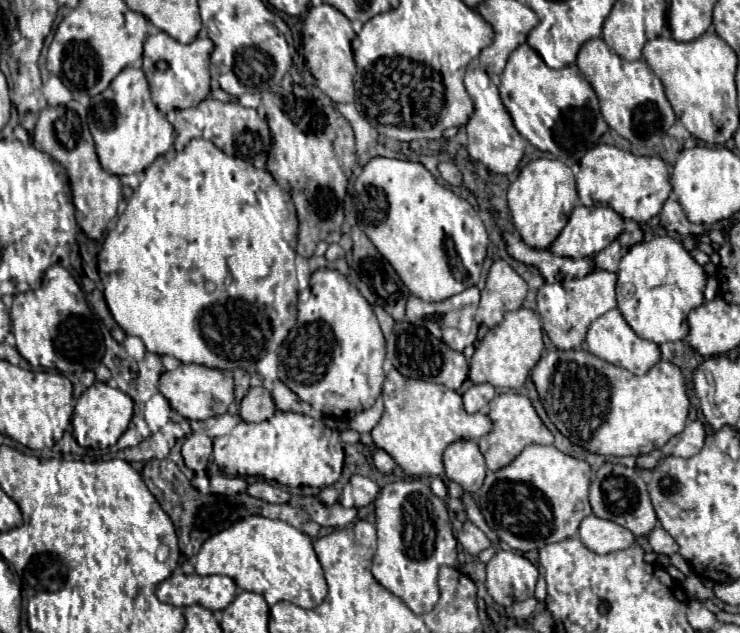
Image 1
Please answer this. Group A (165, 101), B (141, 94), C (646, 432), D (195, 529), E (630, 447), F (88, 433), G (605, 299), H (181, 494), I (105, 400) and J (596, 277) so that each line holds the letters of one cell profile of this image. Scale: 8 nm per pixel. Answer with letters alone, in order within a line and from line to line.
A
B
C E
D H
F I
G J

